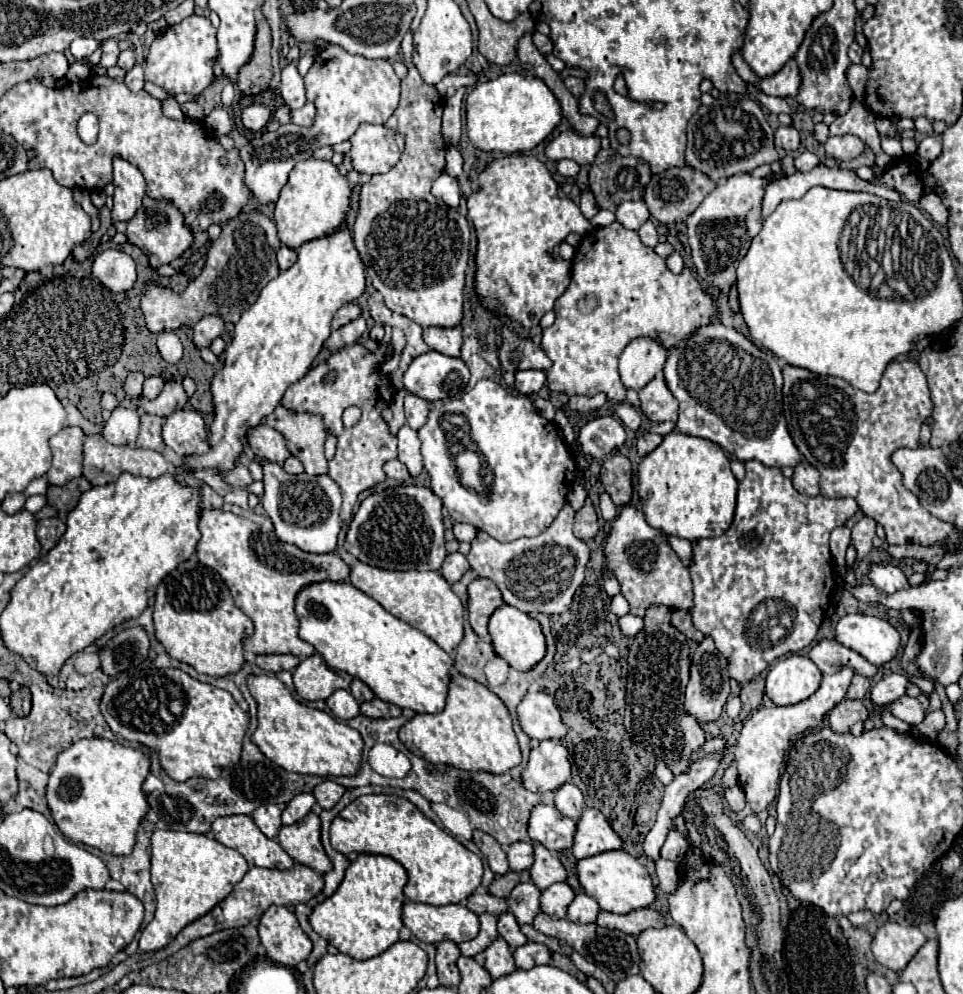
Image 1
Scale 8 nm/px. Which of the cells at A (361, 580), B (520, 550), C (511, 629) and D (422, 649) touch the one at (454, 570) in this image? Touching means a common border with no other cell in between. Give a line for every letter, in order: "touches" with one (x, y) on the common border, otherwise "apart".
A: touches (444, 578)
B: touches (468, 561)
C: apart
D: apart

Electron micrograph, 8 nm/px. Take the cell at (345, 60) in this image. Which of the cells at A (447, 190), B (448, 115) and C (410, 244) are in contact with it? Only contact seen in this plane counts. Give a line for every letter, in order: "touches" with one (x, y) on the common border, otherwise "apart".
A: apart
B: apart
C: touches (398, 104)

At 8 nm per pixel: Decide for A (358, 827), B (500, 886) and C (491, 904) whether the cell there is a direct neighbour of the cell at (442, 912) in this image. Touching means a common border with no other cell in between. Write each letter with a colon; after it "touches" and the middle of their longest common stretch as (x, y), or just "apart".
A: touches (432, 904)
B: apart
C: touches (470, 910)

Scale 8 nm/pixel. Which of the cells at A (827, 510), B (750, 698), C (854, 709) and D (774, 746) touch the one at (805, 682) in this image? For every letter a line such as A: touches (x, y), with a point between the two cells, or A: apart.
A: touches (783, 656)
B: touches (764, 686)
C: apart
D: touches (803, 699)

